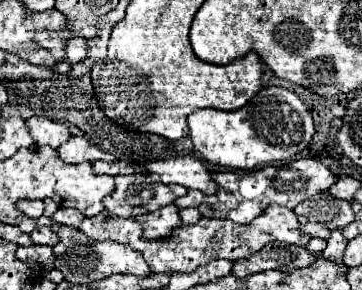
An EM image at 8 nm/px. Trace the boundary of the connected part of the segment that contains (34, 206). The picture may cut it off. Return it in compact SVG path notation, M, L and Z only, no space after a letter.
M19 200L17 210L21 210L29 218L39 218L43 214L43 202L41 200Z

